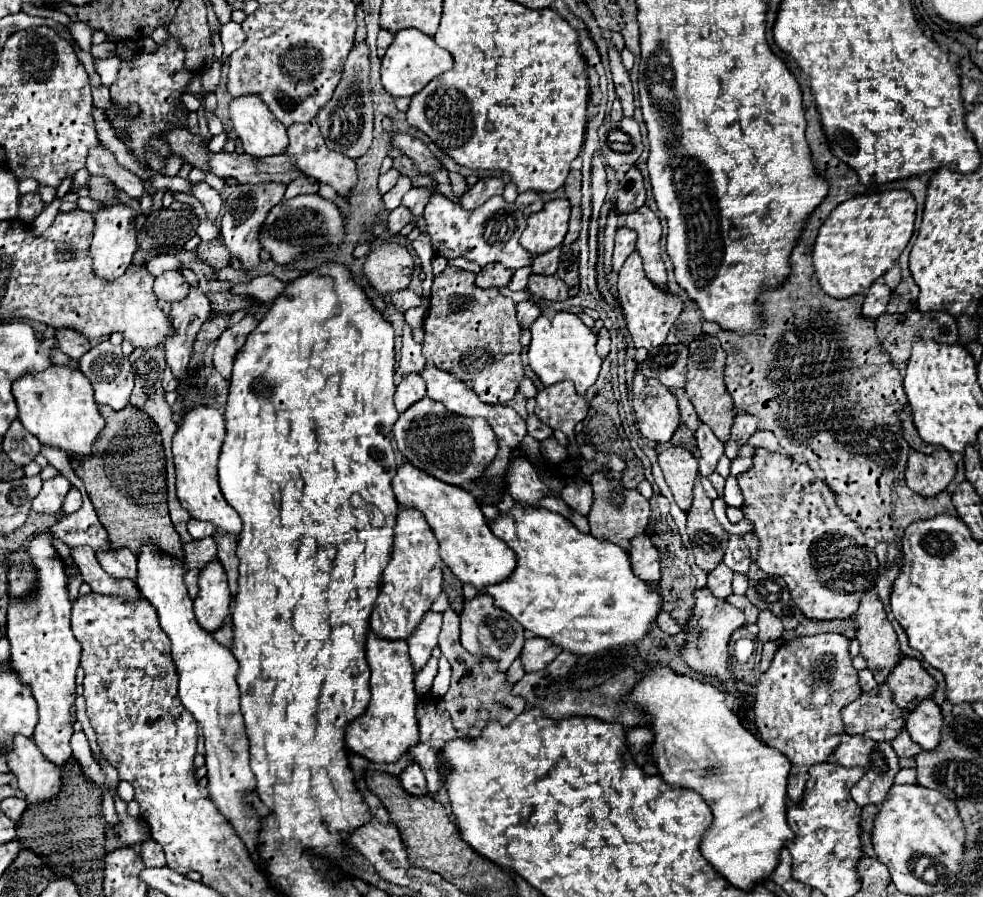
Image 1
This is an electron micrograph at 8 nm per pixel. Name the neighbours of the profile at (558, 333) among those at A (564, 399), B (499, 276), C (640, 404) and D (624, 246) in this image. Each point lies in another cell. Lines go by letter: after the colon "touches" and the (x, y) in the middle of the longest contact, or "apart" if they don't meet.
A: touches (567, 380)
B: apart
C: apart
D: apart

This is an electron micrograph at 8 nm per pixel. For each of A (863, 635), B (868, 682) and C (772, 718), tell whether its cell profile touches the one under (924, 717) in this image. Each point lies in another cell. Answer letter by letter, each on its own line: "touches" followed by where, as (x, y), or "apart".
A: apart
B: apart
C: apart

